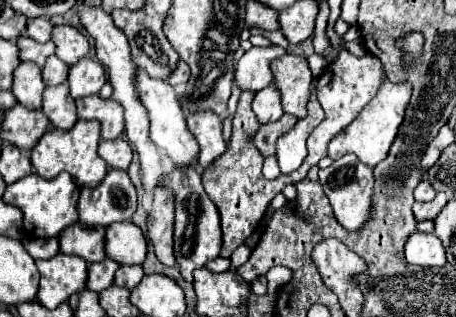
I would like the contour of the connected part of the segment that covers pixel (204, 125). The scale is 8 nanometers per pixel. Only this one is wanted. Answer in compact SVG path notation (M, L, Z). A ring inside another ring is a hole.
M195 111L187 117L187 125L191 129L193 135L197 135L199 141L199 165L205 169L209 163L213 163L219 153L225 153L227 145L223 141L223 121L219 115L211 113L211 111Z

